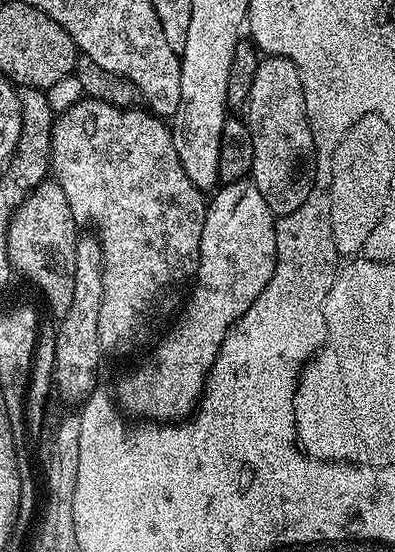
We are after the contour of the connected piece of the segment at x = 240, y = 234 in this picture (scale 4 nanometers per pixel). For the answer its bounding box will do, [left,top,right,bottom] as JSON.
[118,179,277,423]

